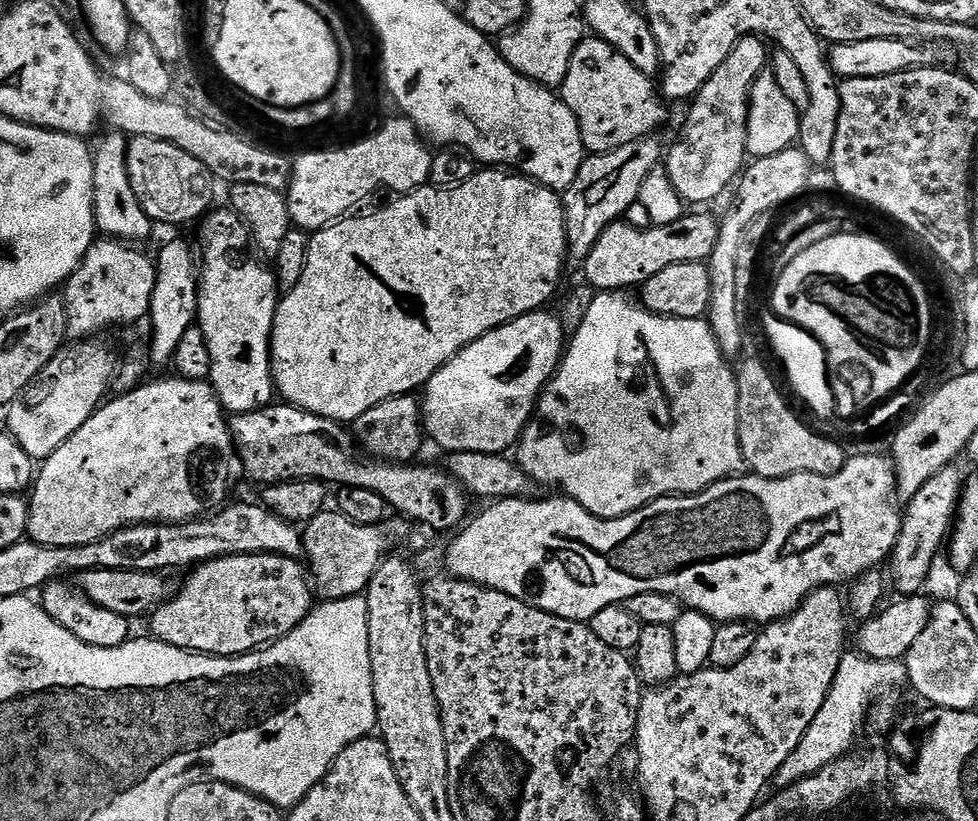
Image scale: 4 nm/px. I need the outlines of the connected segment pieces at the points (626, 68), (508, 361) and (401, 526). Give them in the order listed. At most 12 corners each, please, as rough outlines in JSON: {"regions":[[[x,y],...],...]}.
{"regions":[[[592,34],[558,95],[595,154],[668,116],[653,77]],[[527,312],[422,389],[445,453],[507,453],[566,351],[559,315]],[[309,520],[306,568],[321,601],[359,596],[409,521]]]}

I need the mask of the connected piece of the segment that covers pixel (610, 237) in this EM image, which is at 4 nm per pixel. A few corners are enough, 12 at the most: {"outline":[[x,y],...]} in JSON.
{"outline":[[720,220],[608,227],[584,259],[597,292],[639,289],[666,266],[707,262]]}

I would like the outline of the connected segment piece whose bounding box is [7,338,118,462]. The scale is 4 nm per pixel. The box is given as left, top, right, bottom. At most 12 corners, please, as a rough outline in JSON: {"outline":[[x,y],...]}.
{"outline":[[69,343],[7,409],[7,431],[47,460],[105,403],[116,354]]}

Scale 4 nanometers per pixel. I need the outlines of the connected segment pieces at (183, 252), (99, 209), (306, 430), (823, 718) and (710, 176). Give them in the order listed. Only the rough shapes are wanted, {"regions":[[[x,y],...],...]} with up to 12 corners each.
{"regions":[[[184,240],[155,253],[152,363],[171,365],[196,324],[198,256]],[[129,137],[94,148],[94,214],[105,237],[140,242],[154,221],[127,174]],[[283,402],[233,415],[261,485],[374,490],[436,532],[465,521],[452,473],[362,454],[343,423]],[[845,651],[794,754],[789,788],[853,751],[876,692],[904,684],[899,660]],[[743,36],[690,101],[666,171],[708,206],[746,164],[769,45]]]}

